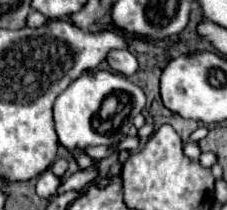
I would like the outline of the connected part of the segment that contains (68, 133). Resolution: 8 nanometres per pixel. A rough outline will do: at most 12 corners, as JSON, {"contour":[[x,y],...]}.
{"contour":[[85,72],[54,103],[70,151],[132,135],[144,91]]}

